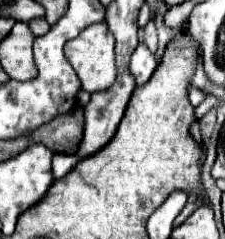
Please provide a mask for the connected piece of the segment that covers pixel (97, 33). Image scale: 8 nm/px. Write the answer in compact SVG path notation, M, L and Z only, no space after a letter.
M95 23L79 37L67 41L65 57L79 75L81 87L89 93L103 91L115 81L113 35L107 23Z

